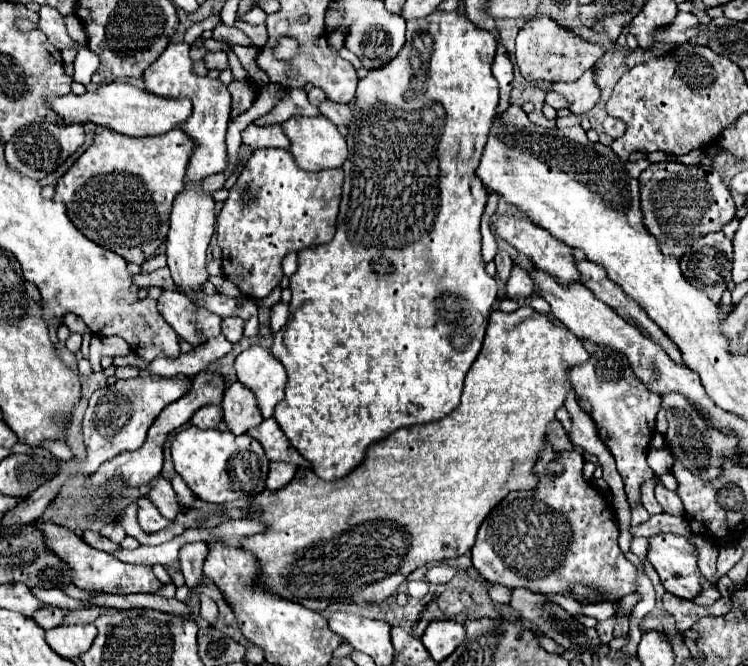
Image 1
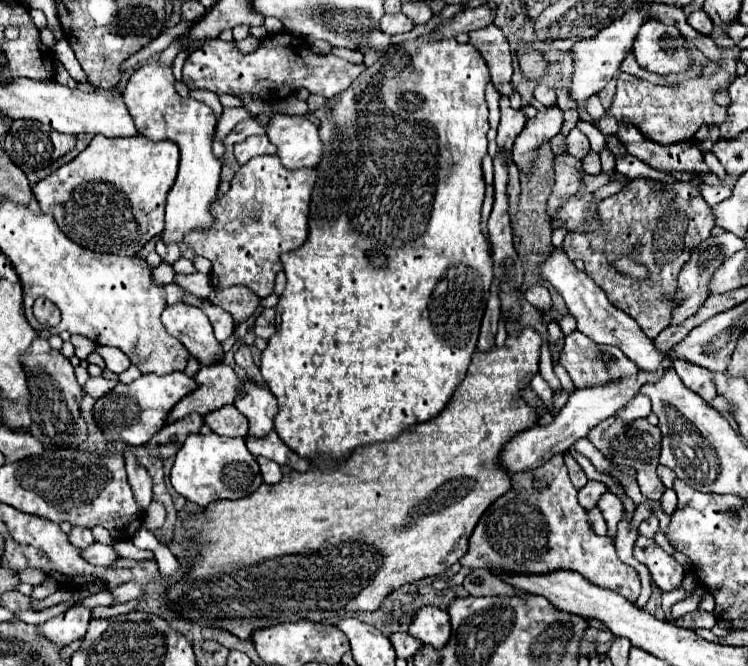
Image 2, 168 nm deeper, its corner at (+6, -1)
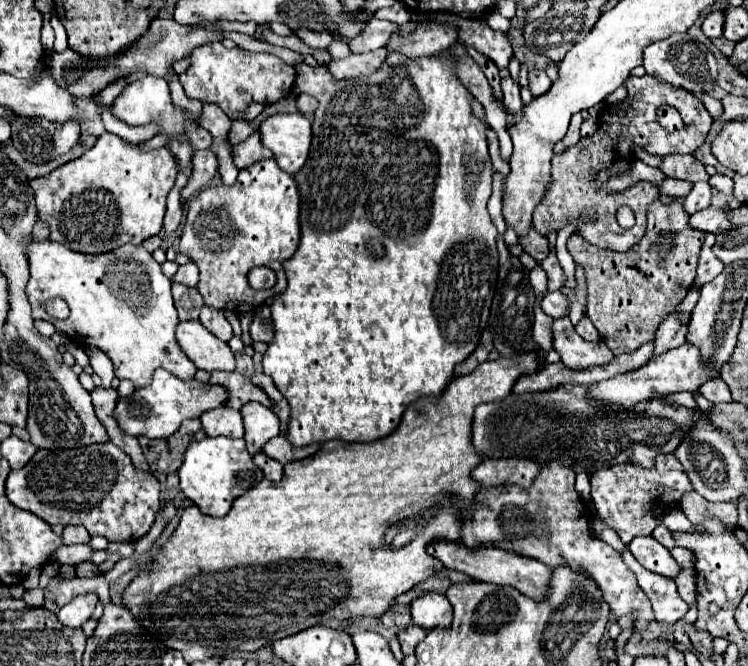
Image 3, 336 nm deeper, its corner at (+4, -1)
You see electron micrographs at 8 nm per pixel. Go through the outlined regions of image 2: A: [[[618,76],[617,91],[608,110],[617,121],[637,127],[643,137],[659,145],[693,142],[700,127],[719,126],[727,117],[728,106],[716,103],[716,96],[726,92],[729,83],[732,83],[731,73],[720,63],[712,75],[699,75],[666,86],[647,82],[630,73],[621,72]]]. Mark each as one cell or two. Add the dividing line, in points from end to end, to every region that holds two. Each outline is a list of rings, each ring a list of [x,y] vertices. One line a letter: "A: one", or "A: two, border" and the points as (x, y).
A: one

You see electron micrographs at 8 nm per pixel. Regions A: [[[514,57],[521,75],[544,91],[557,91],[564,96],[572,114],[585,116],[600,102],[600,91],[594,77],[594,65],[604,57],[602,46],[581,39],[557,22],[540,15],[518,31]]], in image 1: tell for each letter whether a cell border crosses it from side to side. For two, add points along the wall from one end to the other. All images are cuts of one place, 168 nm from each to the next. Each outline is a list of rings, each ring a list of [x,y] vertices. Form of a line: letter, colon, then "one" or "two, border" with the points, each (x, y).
A: two, border (592, 68), (588, 68), (574, 81), (549, 82), (537, 80), (534, 83)

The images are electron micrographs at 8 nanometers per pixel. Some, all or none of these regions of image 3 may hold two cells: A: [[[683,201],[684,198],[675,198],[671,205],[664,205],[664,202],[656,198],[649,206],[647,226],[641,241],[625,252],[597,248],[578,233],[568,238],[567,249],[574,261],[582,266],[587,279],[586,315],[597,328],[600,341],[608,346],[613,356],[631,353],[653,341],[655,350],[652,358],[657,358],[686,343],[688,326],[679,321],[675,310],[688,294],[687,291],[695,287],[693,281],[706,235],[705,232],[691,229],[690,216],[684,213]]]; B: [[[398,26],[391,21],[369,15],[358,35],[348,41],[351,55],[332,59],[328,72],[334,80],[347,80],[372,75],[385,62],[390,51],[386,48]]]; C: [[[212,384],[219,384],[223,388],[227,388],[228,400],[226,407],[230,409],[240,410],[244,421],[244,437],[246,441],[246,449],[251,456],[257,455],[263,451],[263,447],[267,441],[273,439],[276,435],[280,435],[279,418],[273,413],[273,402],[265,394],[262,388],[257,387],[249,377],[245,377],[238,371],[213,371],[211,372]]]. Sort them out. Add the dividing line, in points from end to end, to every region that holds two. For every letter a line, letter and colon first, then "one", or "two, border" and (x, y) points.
A: two, border (674, 311), (657, 327), (653, 341)
B: two, border (385, 47), (380, 46), (368, 52), (352, 54)
C: two, border (271, 408), (260, 402), (251, 401), (247, 402), (240, 410)

